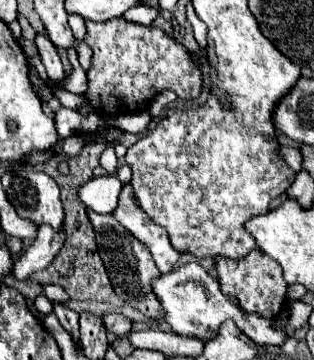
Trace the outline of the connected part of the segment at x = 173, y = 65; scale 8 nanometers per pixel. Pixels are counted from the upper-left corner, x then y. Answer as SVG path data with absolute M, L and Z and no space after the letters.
M113 18L109 22L85 20L85 26L87 26L85 44L93 50L93 62L87 70L87 92L83 94L87 102L77 108L79 114L87 116L87 114L101 112L103 118L111 118L113 114L121 112L121 106L125 106L125 108L149 108L153 98L157 94L161 94L163 90L173 90L181 100L195 100L201 96L203 74L201 74L199 64L195 62L191 52L181 42L167 36L161 28L135 24L135 22L129 22L125 18Z

